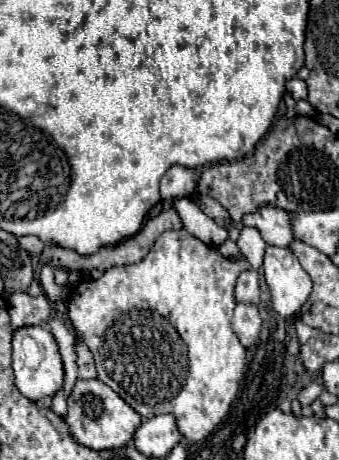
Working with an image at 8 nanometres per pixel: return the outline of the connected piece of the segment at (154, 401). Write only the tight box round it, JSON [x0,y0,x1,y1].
[67,228,251,442]

